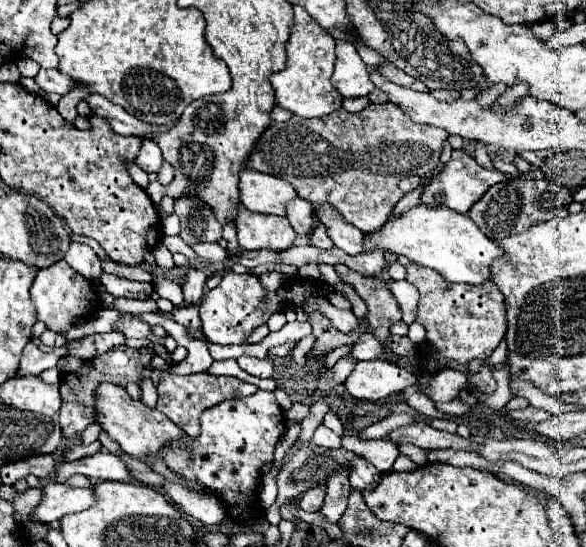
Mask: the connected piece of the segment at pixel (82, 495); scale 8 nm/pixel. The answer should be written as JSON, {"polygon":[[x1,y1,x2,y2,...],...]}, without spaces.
{"polygon":[[48,482,42,486,44,500,34,512,34,520,38,522,54,522,66,514,82,512,96,502,94,486,90,488,72,488,58,482]]}

